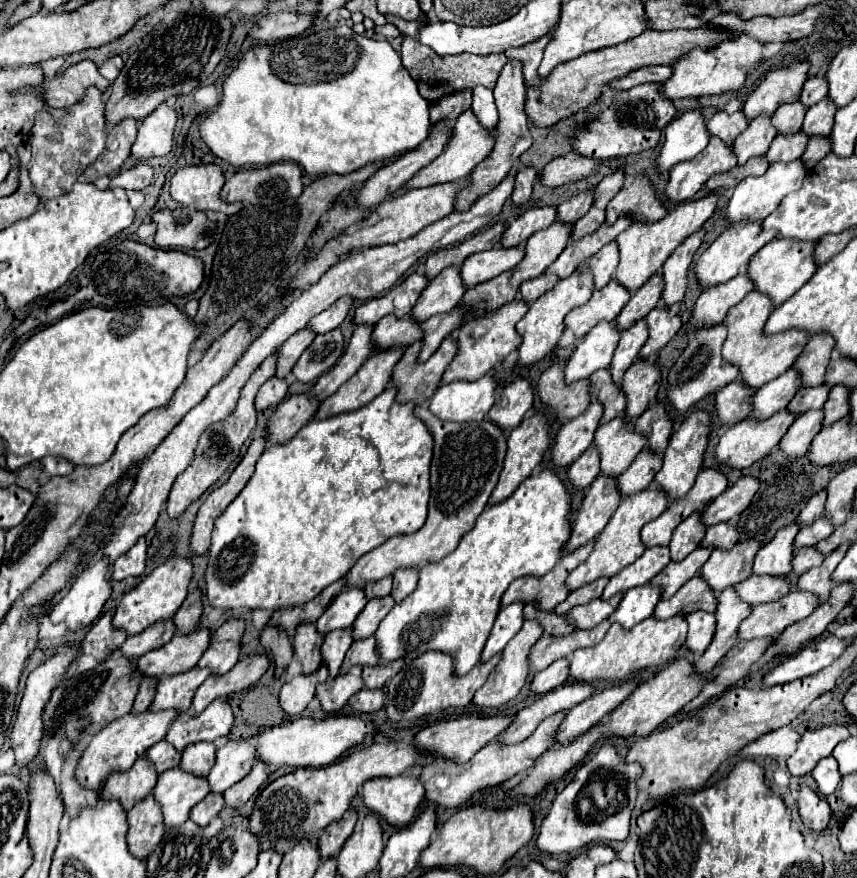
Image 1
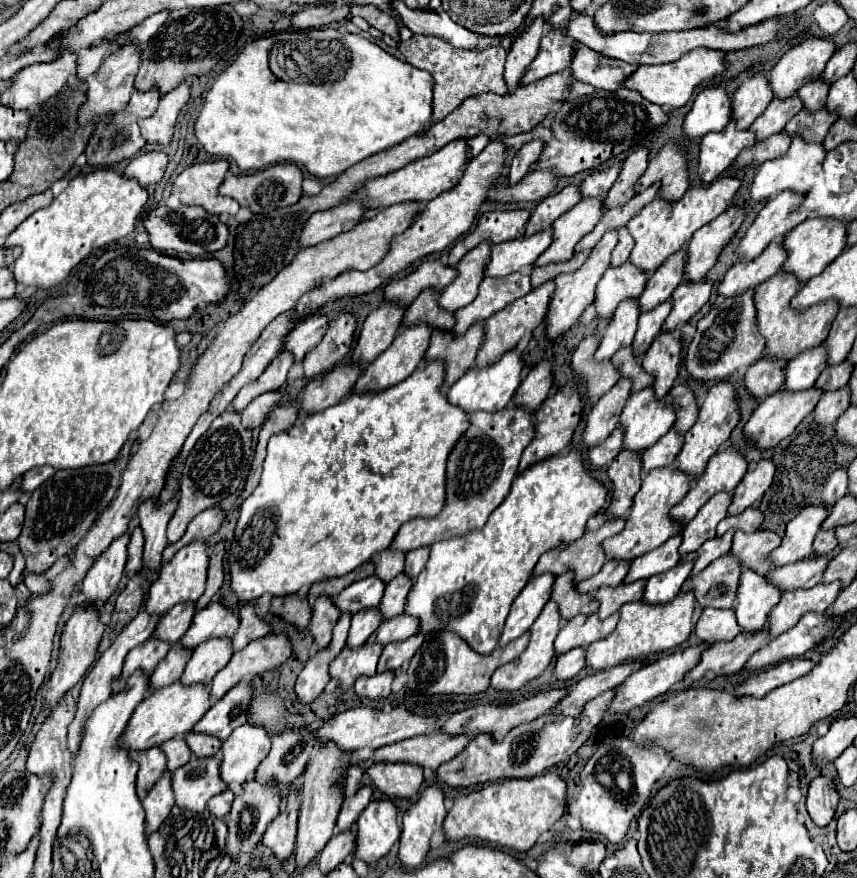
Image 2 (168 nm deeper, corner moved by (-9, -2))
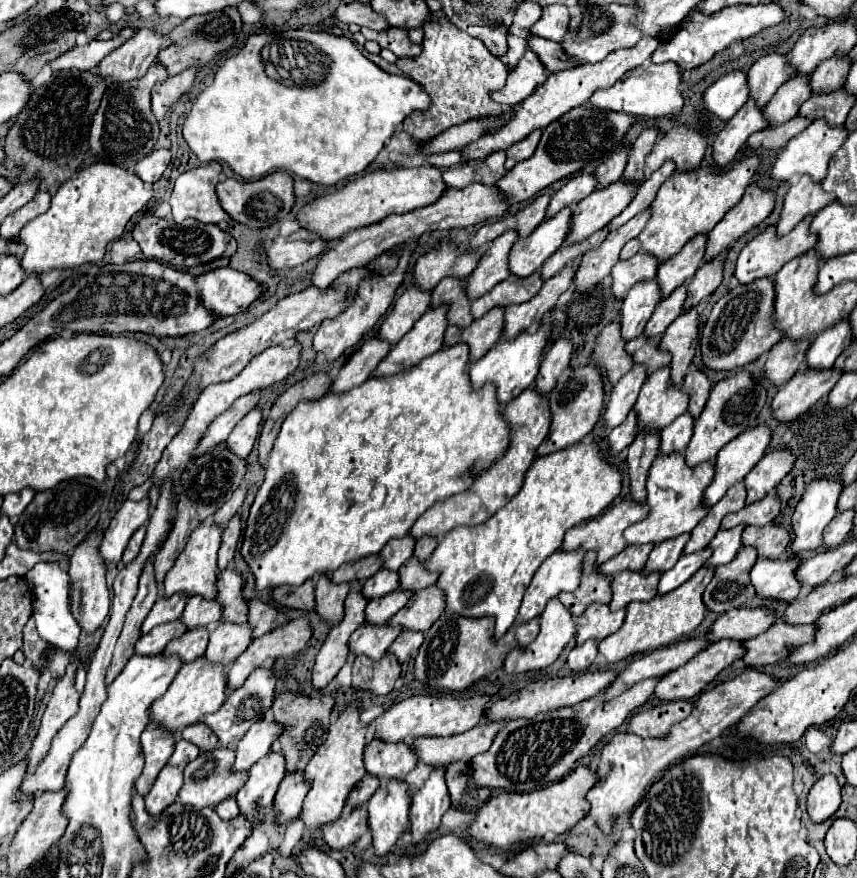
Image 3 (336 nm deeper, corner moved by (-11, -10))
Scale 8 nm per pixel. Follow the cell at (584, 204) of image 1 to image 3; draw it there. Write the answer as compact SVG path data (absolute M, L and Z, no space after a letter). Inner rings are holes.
M618 150L596 168L596 176L598 176L600 186L608 186L608 184L616 182L618 178L622 178L624 168L626 168L626 150Z

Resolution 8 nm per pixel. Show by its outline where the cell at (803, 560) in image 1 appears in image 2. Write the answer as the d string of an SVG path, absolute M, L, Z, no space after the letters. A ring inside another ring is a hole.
M818 532L814 540L814 556L830 556L832 550L838 546L834 532Z

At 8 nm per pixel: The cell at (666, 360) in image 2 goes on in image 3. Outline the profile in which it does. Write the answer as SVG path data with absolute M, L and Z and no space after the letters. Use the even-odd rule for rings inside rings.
M696 306L684 310L660 338L660 348L672 354L672 382L680 384L696 354L698 344L698 312Z

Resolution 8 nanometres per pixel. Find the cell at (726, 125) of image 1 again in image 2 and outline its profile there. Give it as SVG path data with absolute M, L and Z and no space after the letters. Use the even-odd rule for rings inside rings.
M754 74L748 78L732 96L732 120L738 130L748 130L766 106L772 102L772 90L764 74Z

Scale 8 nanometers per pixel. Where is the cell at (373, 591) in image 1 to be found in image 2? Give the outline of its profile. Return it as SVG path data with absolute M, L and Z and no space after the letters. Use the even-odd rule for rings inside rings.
M392 550L374 554L372 562L376 566L374 576L378 576L384 584L390 584L390 580L394 580L398 574L404 572L404 554L394 554Z

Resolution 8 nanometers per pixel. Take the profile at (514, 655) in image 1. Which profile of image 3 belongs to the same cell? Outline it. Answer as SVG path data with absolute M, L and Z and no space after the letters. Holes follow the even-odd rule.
M552 598L546 604L546 610L540 616L540 634L528 644L528 646L514 646L504 662L504 670L506 674L520 674L520 672L528 672L534 668L546 668L550 666L558 654L564 650L564 646L570 642L570 638L576 634L576 624L572 620L572 614L564 608L564 604L558 598Z

